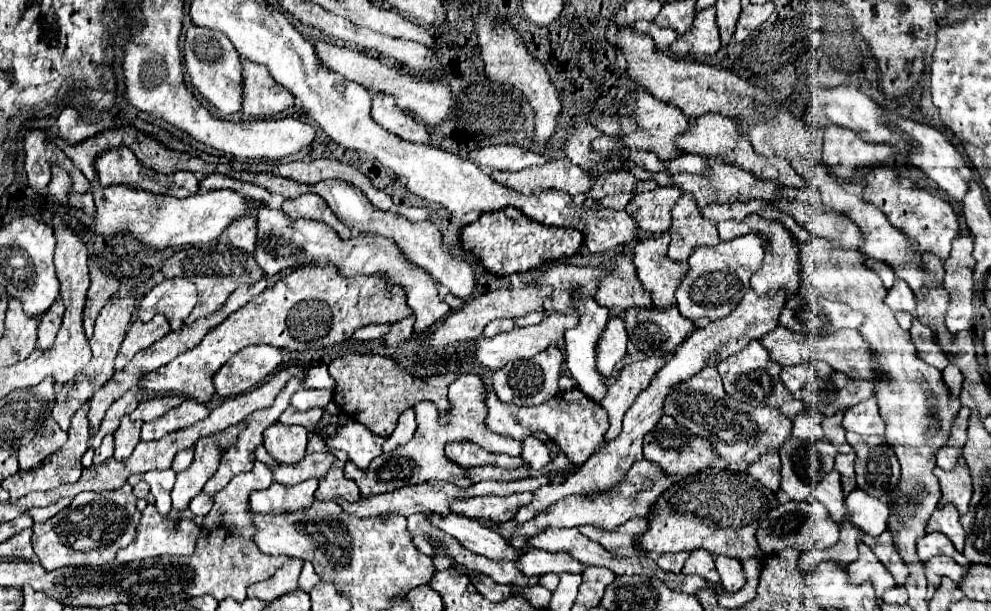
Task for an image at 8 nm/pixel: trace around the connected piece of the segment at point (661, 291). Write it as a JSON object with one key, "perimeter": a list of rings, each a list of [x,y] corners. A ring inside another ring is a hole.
{"perimeter":[[[669,232],[657,238],[637,240],[633,248],[633,264],[637,268],[637,278],[653,298],[657,308],[675,306],[675,290],[681,276],[687,272],[687,262],[673,262],[667,256],[671,236]]]}

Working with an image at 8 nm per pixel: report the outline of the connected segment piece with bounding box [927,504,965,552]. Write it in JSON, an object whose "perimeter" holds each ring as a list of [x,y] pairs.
{"perimeter":[[[945,504],[943,508],[937,508],[927,524],[927,532],[943,532],[959,552],[963,552],[965,542],[965,530],[959,524],[959,512],[953,508],[953,504]]]}

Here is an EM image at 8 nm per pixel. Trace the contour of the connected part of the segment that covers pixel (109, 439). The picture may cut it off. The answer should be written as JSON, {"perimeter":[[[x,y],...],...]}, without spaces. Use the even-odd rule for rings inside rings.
{"perimeter":[[[105,436],[103,442],[101,442],[101,446],[95,450],[93,464],[101,464],[101,462],[105,462],[111,456],[113,456],[113,436]]]}

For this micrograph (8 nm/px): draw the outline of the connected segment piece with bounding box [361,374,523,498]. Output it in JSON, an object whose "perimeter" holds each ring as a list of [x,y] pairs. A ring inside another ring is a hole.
{"perimeter":[[[461,374],[451,386],[449,386],[449,400],[453,404],[453,410],[439,414],[437,408],[429,402],[421,402],[415,406],[415,416],[417,416],[417,434],[409,444],[397,446],[389,454],[381,454],[381,458],[375,458],[371,462],[371,482],[367,488],[371,490],[361,490],[361,496],[371,496],[379,492],[389,492],[401,486],[415,486],[423,484],[429,480],[441,480],[441,482],[451,482],[459,488],[469,488],[473,482],[467,478],[467,468],[457,466],[451,462],[443,448],[445,442],[449,440],[475,440],[482,448],[493,453],[506,453],[510,456],[519,456],[523,442],[517,442],[515,438],[493,434],[485,426],[487,418],[487,404],[485,404],[485,394],[487,388],[483,380],[477,374]]]}

